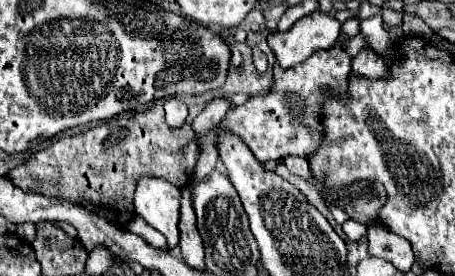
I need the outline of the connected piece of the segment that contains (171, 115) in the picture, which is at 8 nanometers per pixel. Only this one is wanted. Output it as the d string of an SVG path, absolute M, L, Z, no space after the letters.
M167 98L165 100L165 118L171 128L183 126L187 118L187 106L177 98Z

